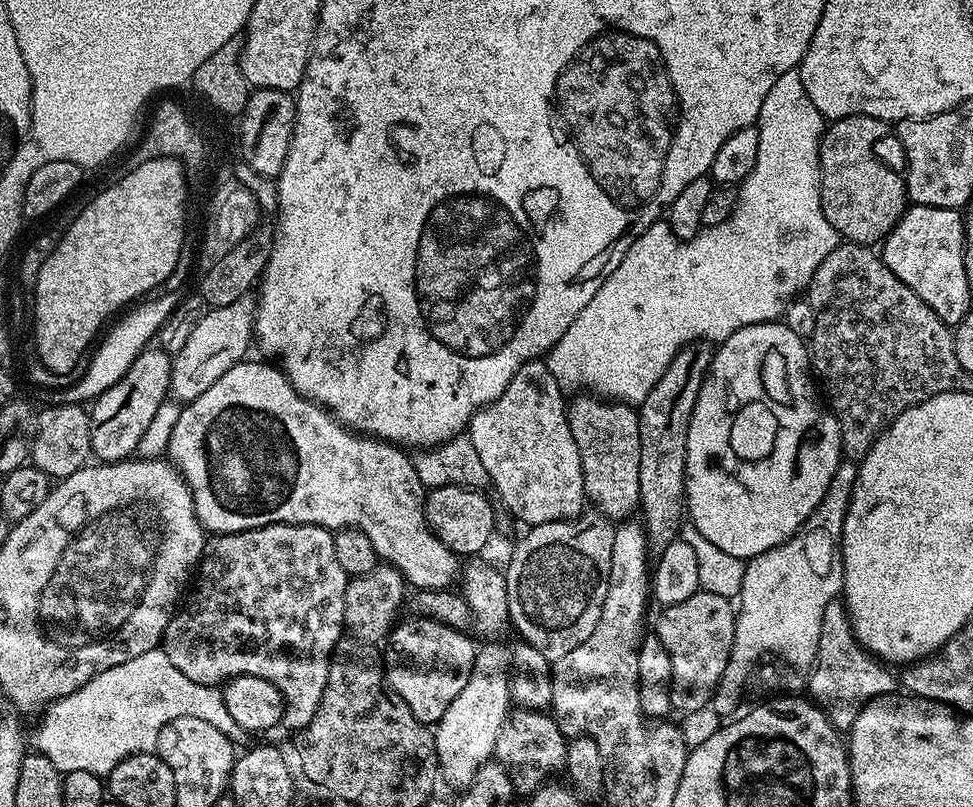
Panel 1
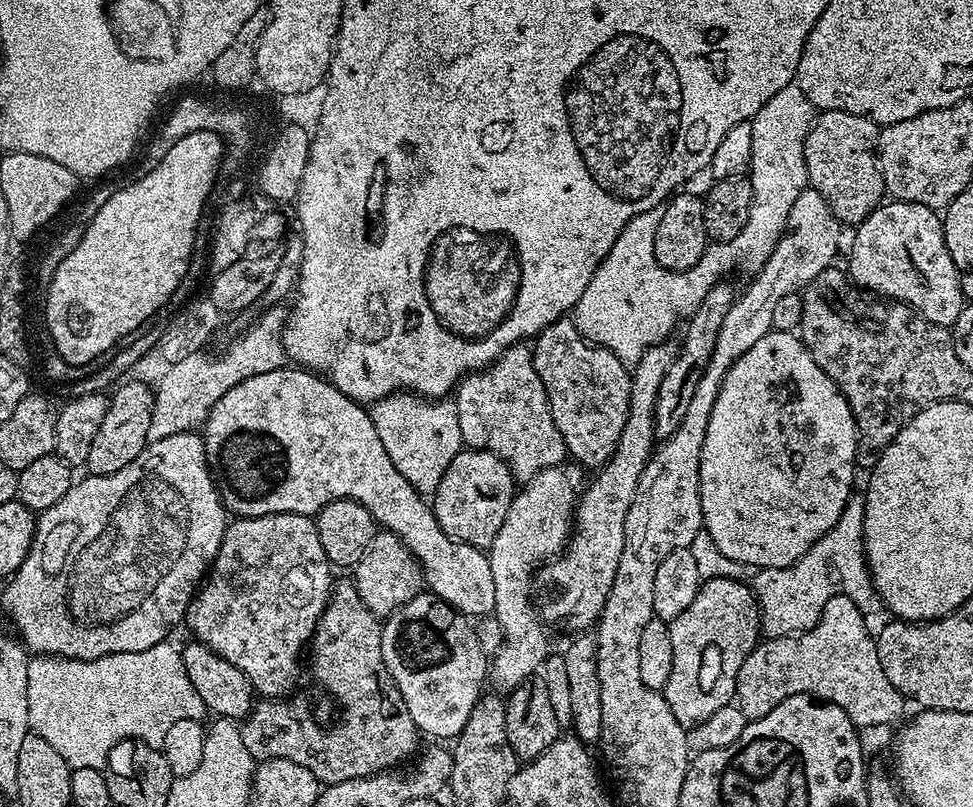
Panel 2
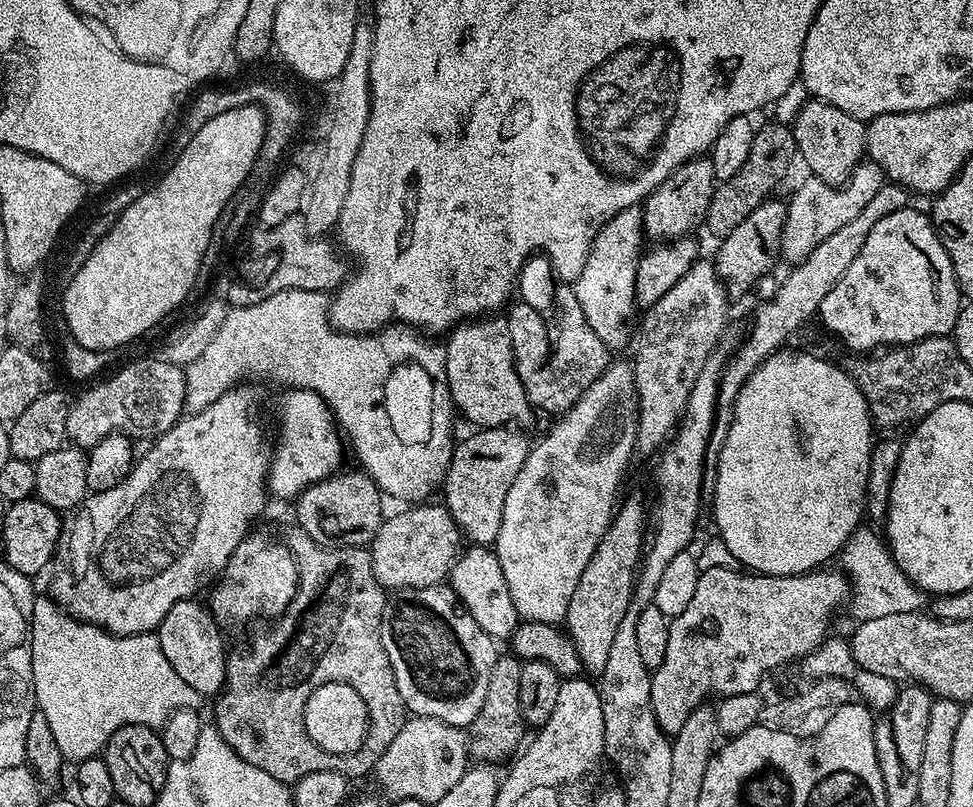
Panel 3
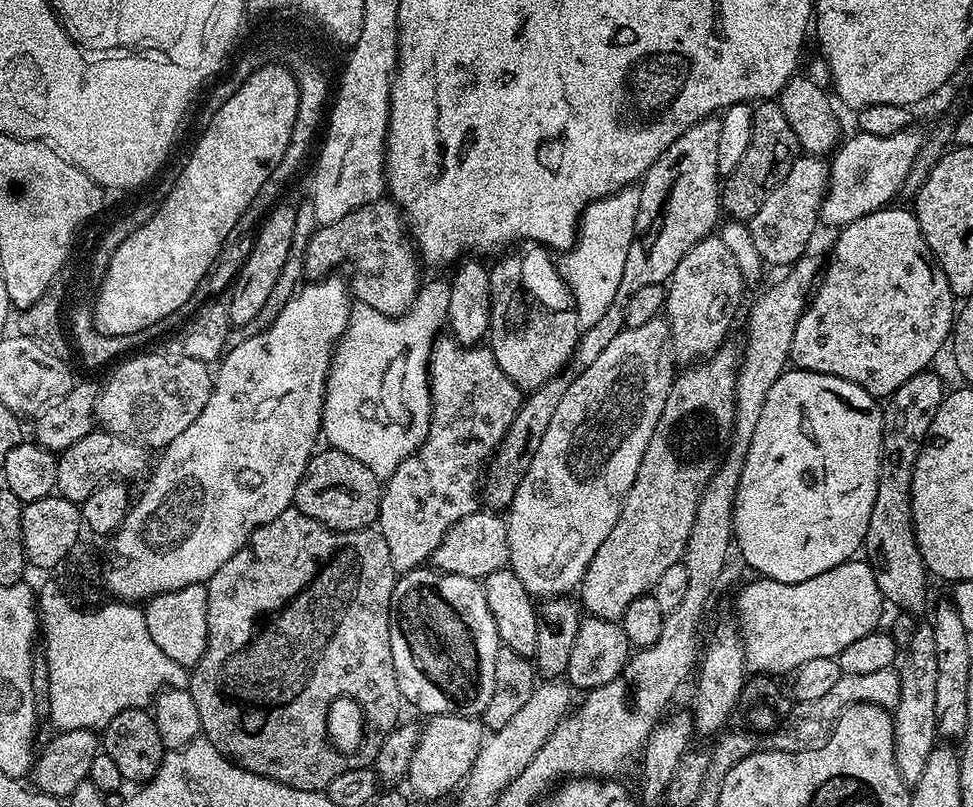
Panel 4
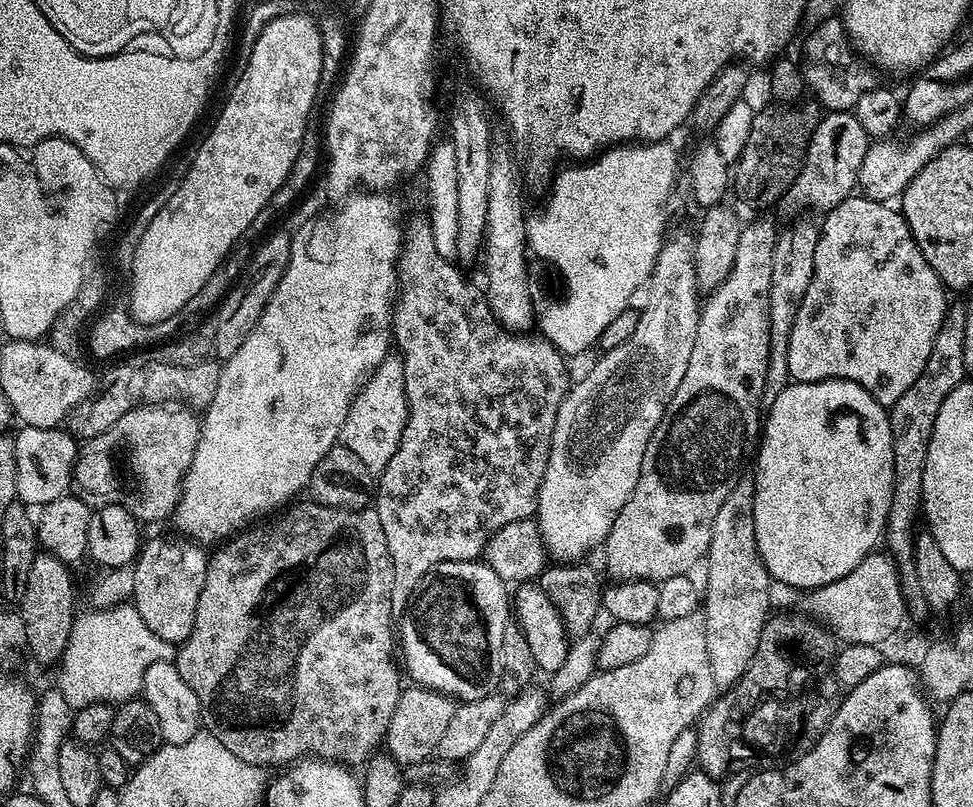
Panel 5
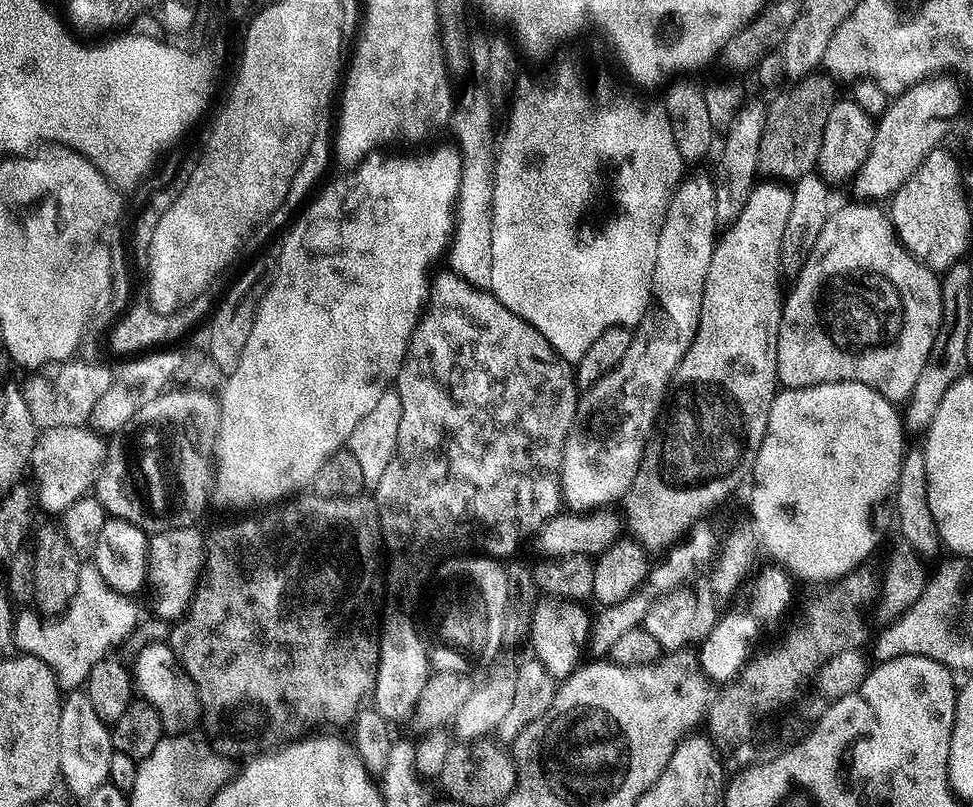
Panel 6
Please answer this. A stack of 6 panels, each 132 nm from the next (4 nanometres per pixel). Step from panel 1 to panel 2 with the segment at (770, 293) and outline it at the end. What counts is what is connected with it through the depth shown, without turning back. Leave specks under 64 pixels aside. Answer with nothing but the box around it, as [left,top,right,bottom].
[570,82,818,366]

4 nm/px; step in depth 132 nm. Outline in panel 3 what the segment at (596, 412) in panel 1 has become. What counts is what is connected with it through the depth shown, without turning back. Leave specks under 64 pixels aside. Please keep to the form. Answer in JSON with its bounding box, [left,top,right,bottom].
[511,283,610,416]

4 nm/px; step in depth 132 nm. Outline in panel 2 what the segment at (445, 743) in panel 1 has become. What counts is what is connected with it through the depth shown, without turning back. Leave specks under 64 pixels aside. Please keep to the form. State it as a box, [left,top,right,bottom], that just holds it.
[486,464,582,694]

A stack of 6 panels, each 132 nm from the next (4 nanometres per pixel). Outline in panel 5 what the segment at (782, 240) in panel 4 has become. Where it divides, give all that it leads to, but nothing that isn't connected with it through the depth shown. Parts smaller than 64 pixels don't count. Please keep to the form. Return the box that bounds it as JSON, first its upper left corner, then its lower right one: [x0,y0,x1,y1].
[782,111,870,214]

